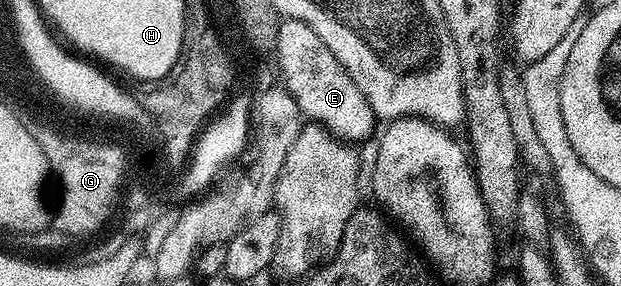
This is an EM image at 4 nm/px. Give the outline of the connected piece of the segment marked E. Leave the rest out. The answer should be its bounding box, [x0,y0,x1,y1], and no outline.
[279,19,376,142]

